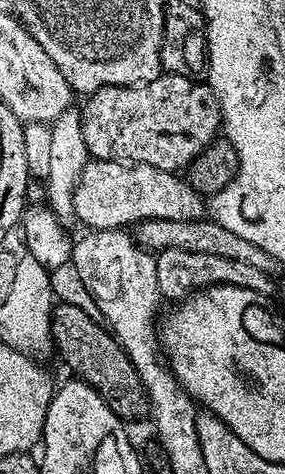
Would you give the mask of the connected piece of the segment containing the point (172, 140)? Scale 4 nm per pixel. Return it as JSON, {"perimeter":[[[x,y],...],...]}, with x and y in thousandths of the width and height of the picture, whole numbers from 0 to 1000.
{"perimeter":[[[572,152],[547,167],[533,167],[495,179],[396,179],[393,184],[365,184],[351,192],[312,198],[312,203],[298,207],[298,213],[302,224],[284,224],[281,230],[288,241],[288,291],[302,304],[305,325],[312,325],[319,333],[347,340],[421,340],[432,344],[467,344],[474,348],[530,348],[561,361],[625,365],[628,361],[649,359],[653,350],[674,346],[768,287],[772,274],[779,272],[779,236],[765,224],[758,200],[737,188],[733,177],[709,167],[649,162],[646,158],[618,158],[614,154]]]}

